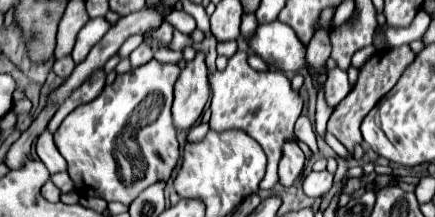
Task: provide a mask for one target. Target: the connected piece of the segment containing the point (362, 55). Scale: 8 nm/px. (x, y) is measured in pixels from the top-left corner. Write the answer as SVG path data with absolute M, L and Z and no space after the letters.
M366 46L366 48L358 50L358 52L354 54L354 58L352 58L352 66L356 66L356 68L364 66L364 62L366 62L374 52L376 52L376 48L374 48L374 46Z

